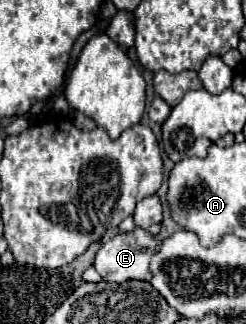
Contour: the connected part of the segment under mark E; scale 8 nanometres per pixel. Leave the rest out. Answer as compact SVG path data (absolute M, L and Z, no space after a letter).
M142 228L134 232L116 234L100 246L94 268L106 282L150 280L150 258L158 248L158 238Z

